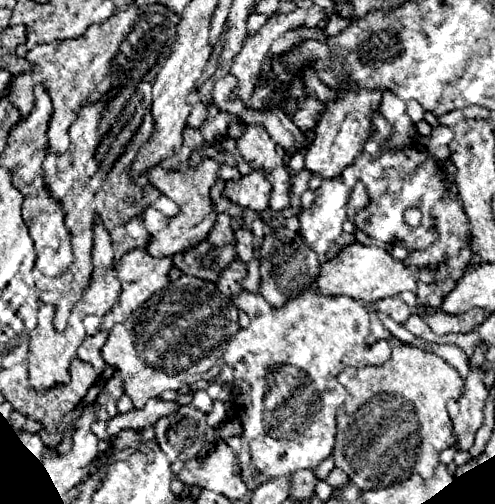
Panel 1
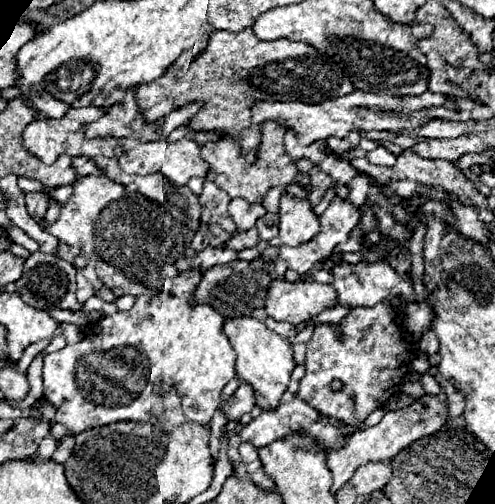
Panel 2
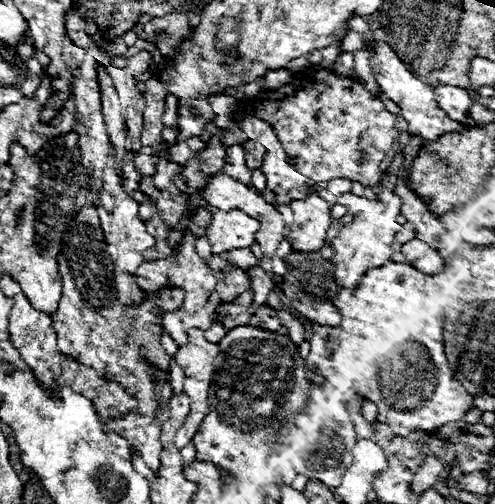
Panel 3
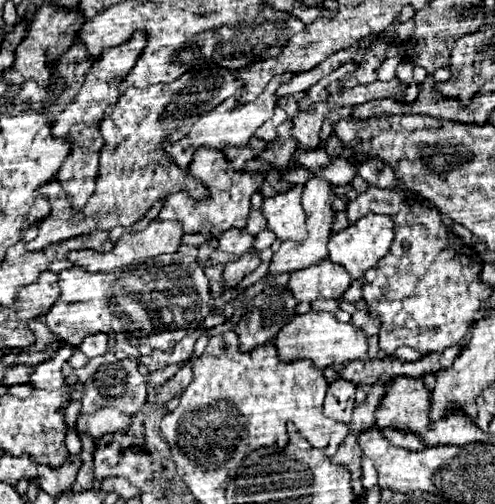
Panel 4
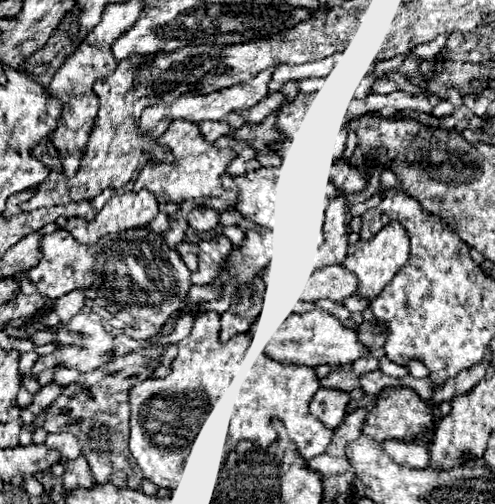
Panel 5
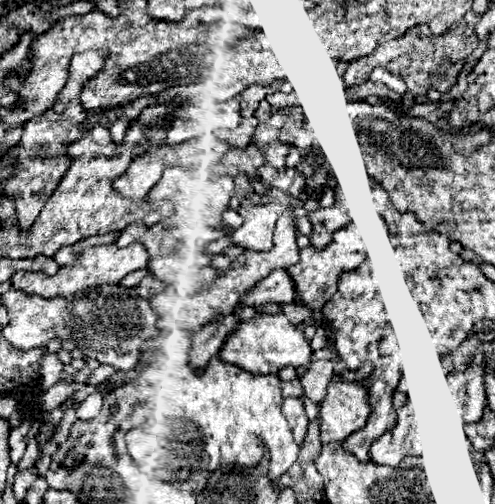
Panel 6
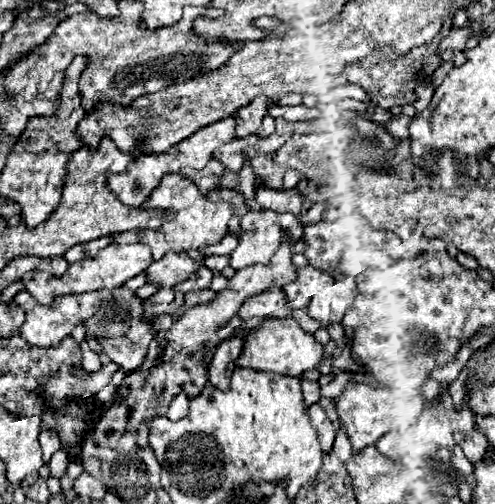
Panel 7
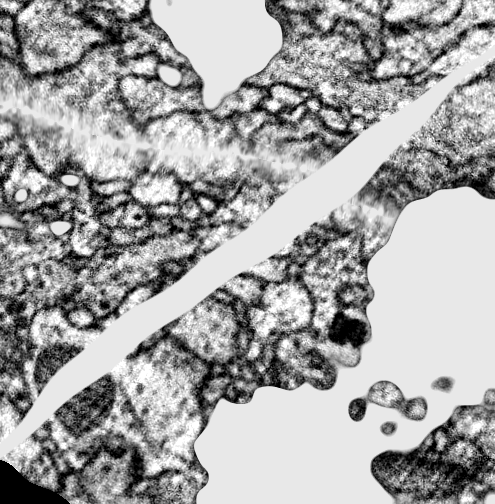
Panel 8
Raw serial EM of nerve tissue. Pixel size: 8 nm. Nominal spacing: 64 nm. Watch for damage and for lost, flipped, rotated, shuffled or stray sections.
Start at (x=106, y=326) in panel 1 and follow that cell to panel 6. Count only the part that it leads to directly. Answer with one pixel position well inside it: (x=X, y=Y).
(x=102, y=264)

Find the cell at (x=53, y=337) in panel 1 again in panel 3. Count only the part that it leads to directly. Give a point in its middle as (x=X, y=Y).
(x=176, y=494)

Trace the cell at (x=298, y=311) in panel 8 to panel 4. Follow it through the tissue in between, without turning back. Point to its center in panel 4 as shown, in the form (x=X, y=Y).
(x=358, y=248)

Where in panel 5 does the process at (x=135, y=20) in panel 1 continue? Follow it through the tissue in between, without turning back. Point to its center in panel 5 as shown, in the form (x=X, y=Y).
(x=182, y=8)

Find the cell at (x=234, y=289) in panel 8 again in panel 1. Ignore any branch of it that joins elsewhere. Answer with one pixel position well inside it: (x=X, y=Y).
(x=321, y=225)

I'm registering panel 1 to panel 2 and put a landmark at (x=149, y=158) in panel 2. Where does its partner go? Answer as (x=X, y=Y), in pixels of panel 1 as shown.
(x=107, y=290)

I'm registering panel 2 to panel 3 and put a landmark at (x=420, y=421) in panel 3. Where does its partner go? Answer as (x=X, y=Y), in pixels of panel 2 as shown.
(x=57, y=384)

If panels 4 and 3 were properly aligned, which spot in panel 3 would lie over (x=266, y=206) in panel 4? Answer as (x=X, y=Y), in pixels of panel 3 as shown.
(x=216, y=248)

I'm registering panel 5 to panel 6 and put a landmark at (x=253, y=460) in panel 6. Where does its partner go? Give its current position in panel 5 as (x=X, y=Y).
(x=273, y=449)

